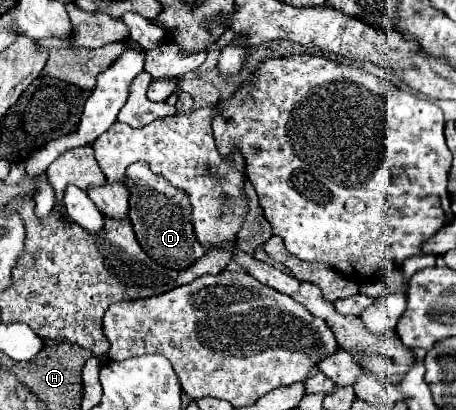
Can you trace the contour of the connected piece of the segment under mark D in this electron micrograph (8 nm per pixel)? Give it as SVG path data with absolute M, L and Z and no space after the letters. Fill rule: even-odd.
M134 162L126 170L126 182L130 190L130 210L128 218L134 226L136 238L142 246L142 250L154 258L158 264L172 268L172 270L184 270L194 260L202 258L206 254L206 248L198 242L194 228L192 228L192 206L188 200L188 194L184 190L174 188L168 180L154 174L146 162Z

